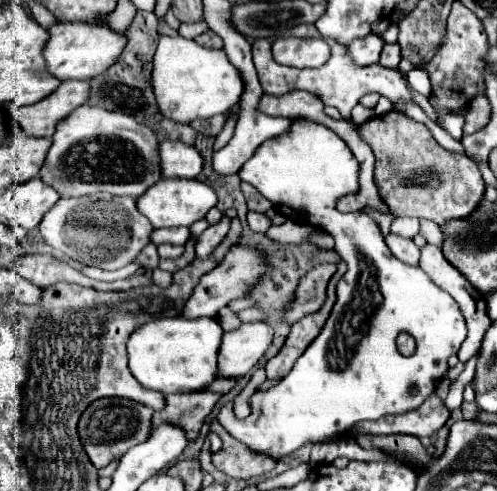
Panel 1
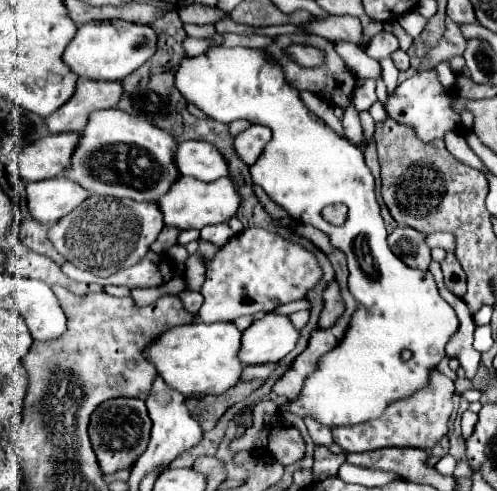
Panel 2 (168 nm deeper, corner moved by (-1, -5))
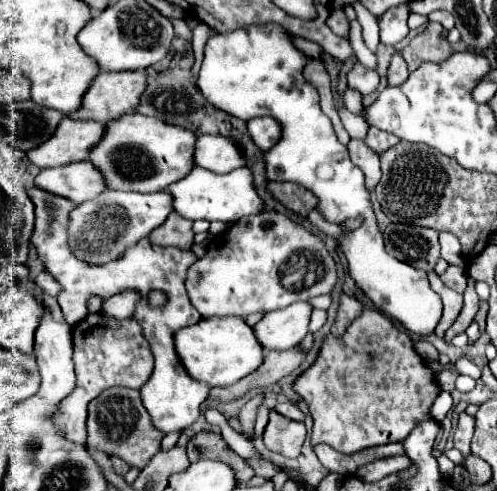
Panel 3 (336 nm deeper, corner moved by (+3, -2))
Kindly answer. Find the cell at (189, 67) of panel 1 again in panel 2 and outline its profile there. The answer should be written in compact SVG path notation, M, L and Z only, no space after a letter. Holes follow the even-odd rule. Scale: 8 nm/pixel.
M217 46L201 56L183 58L175 74L175 86L179 88L179 92L183 92L187 102L199 106L207 116L217 122L229 124L235 120L249 120L269 126L273 130L273 139L265 146L259 160L251 166L253 182L261 186L273 202L283 206L293 220L317 226L331 238L331 244L335 248L347 254L347 264L351 270L349 290L359 302L359 310L353 314L351 326L339 346L325 354L319 362L319 370L305 380L301 396L297 400L289 400L283 408L293 414L299 414L301 418L311 414L315 420L327 424L329 428L367 422L371 418L379 418L387 402L393 402L395 398L405 398L407 394L413 394L427 384L427 374L443 360L445 344L457 330L459 322L453 308L439 296L431 272L413 270L391 252L387 244L387 230L375 198L375 180L365 166L363 152L351 146L351 142L347 142L339 134L335 134L321 118L317 118L303 104L299 90L295 90L287 82L283 68L275 60L271 60L273 58L267 56L263 50ZM337 202L349 208L349 220L343 226L331 226L321 216L323 206ZM405 348L413 352L413 358L409 362L401 360L401 352Z

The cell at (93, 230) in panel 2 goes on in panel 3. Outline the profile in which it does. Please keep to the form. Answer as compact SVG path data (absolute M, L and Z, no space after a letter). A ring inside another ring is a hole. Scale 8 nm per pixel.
M107 189L97 199L81 203L71 211L67 225L67 243L79 261L91 265L105 265L119 259L123 251L139 243L139 239L147 237L155 227L161 227L171 211L171 195L165 191L143 195Z

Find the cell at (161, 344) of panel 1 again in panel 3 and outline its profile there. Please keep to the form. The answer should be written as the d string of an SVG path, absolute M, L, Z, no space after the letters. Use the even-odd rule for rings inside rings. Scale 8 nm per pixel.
M211 317L179 329L175 333L175 349L187 375L209 387L229 387L255 371L263 361L263 349L255 339L253 329L241 317Z

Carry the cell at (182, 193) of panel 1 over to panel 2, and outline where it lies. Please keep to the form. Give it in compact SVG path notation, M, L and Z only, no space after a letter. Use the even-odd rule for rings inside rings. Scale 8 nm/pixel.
M181 176L171 190L159 198L159 206L167 226L179 226L183 230L189 228L203 228L209 224L221 224L231 220L241 206L241 196L231 178L219 178L215 182L201 182L191 176Z

